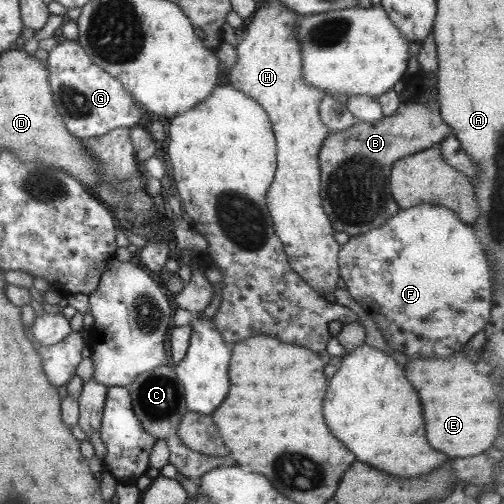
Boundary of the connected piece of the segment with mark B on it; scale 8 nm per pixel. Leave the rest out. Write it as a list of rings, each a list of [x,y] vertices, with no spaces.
[[[417,72],[411,78],[404,80],[403,89],[398,96],[399,106],[393,114],[381,116],[377,122],[355,120],[345,130],[328,132],[318,152],[319,193],[322,209],[334,231],[345,232],[349,237],[364,234],[372,228],[381,226],[390,216],[400,211],[389,190],[389,174],[393,162],[397,158],[415,154],[435,143],[440,143],[447,135],[452,134],[449,126],[441,120],[438,96],[433,86],[435,86],[435,73]]]

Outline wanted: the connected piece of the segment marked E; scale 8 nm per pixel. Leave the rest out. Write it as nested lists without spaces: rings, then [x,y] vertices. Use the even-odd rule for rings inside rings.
[[[463,352],[449,354],[445,360],[409,358],[409,362],[405,364],[405,378],[411,382],[421,400],[425,438],[433,450],[447,454],[449,459],[482,454],[491,446],[497,435],[497,416],[500,416],[500,410],[497,408],[496,386],[485,371],[479,374],[473,364],[475,363],[465,358]]]

